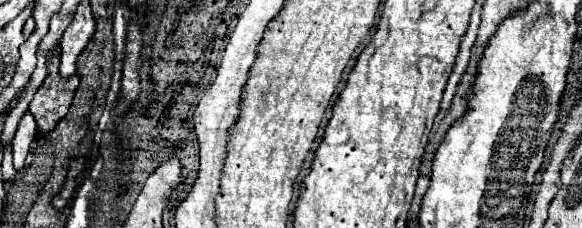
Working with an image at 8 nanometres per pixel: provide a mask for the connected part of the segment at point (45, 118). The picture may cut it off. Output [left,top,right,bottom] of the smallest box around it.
[28,43,78,135]

